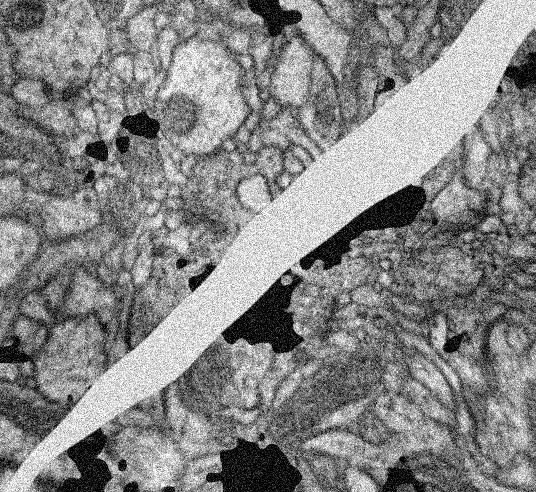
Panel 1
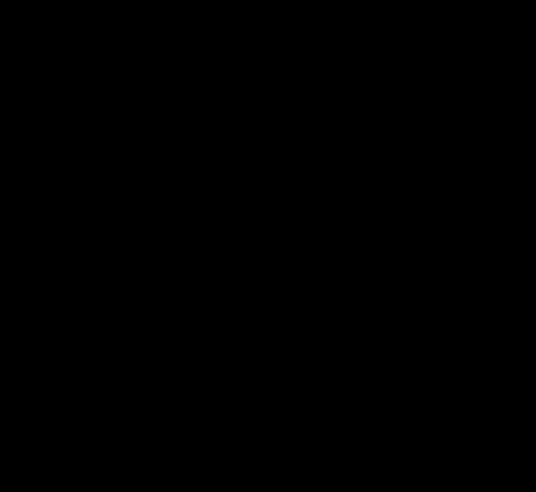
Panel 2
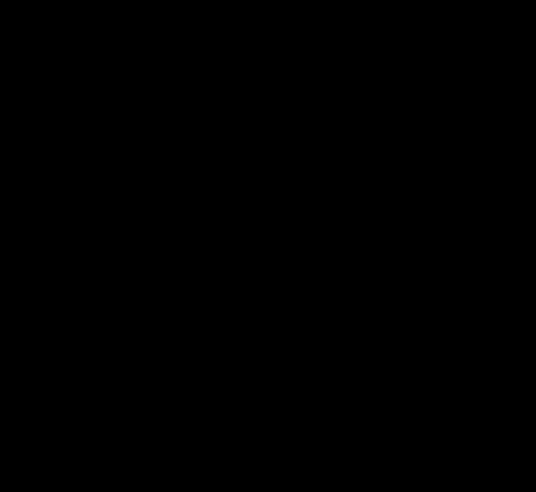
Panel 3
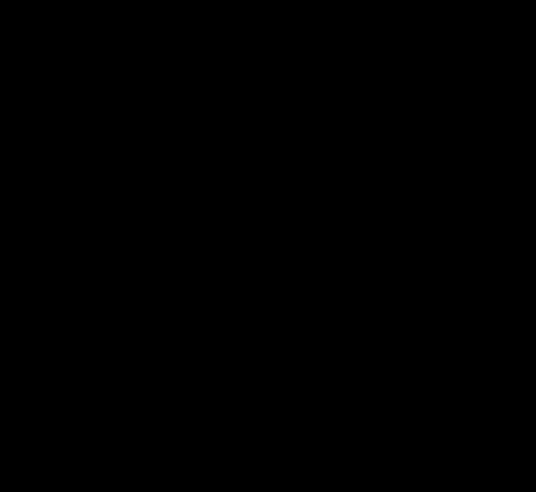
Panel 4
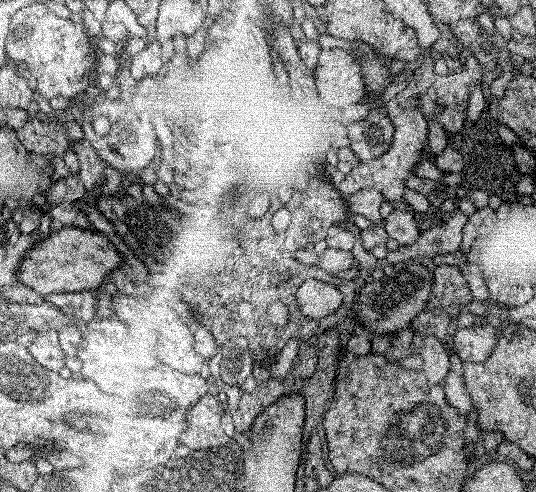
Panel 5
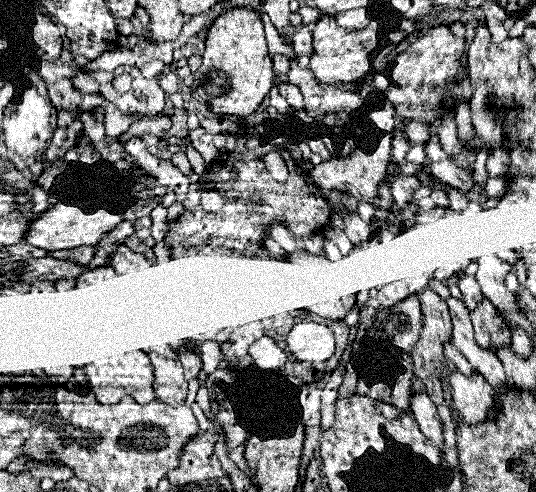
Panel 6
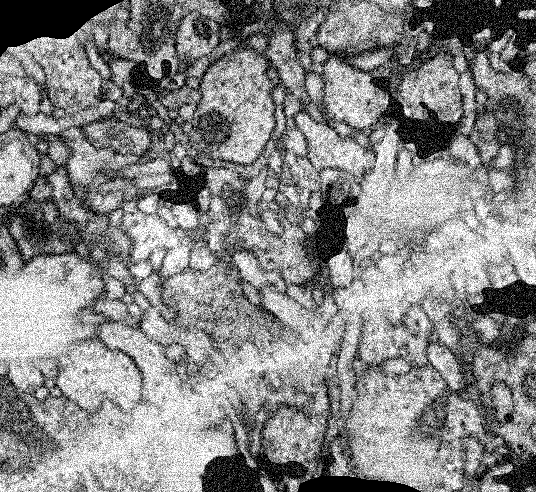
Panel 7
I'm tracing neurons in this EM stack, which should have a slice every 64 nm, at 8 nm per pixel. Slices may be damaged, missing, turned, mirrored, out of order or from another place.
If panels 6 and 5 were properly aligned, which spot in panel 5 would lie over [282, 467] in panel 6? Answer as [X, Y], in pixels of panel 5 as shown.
[292, 442]

